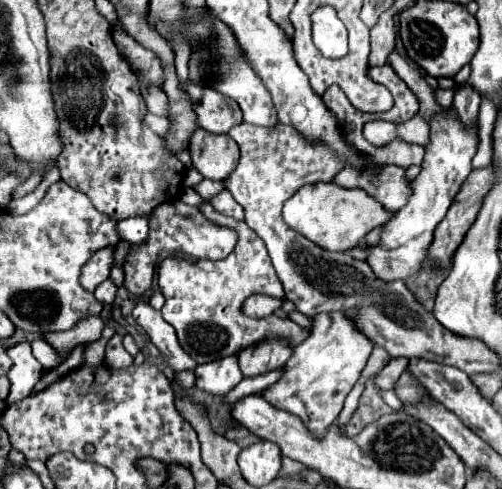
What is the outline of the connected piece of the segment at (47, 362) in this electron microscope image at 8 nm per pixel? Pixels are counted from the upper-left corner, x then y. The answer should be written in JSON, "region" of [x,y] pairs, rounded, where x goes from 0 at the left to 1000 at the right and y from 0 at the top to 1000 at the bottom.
{"region":[[[66,697],[62,710],[66,710],[66,726],[90,755],[110,755],[125,742],[125,730],[118,730],[118,718],[102,710],[94,697]]]}

